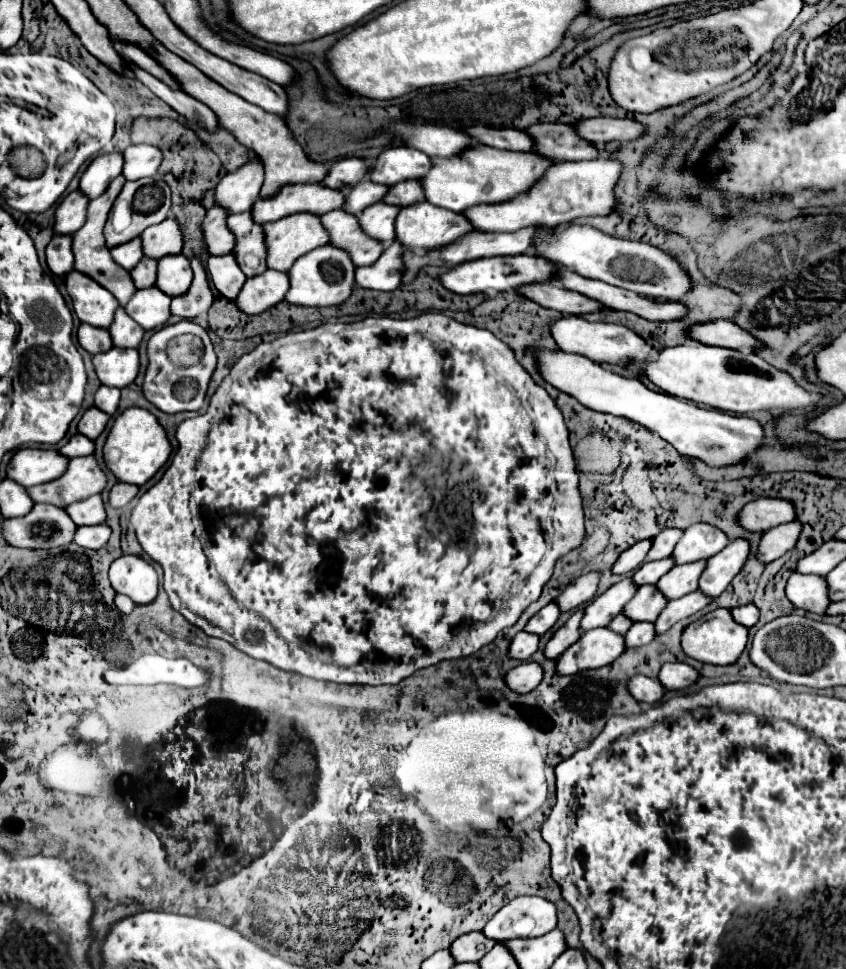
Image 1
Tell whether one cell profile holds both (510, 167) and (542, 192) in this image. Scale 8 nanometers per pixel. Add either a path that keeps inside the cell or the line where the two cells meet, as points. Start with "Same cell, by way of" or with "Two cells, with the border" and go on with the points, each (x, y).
Two cells, with the border (473, 207), (498, 205), (515, 200), (518, 196), (528, 192), (534, 184), (537, 184), (537, 181), (544, 177), (548, 168), (553, 166), (553, 163)

